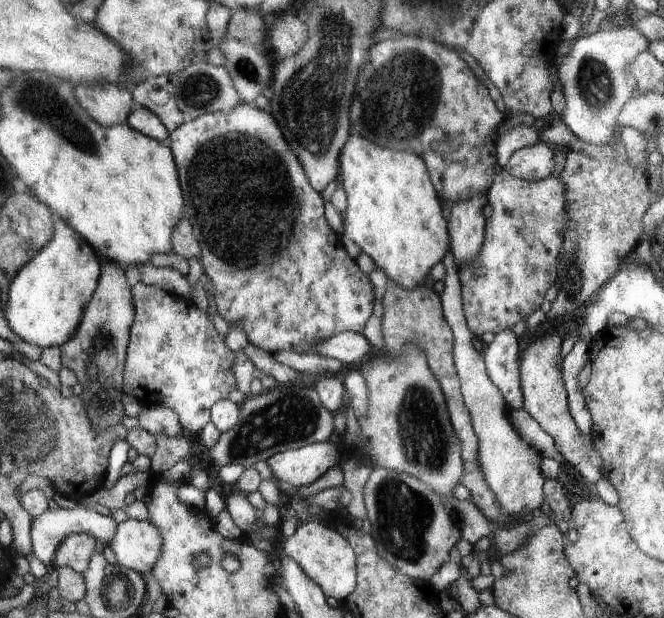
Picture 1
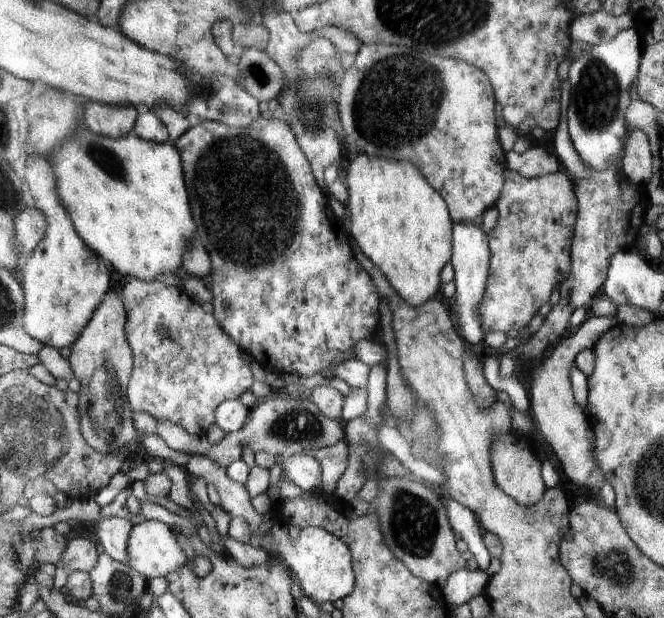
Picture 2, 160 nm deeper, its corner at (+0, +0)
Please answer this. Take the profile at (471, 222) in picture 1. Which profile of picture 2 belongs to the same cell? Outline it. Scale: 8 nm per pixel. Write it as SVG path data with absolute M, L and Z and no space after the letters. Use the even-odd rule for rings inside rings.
M454 223L452 229L453 251L451 263L454 267L456 285L455 314L457 329L462 339L470 344L482 344L486 330L481 323L481 302L483 301L489 275L489 236L484 233L482 226L472 223Z

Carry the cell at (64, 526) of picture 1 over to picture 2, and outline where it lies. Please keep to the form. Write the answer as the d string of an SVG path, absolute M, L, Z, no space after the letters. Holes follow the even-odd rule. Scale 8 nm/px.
M102 517L90 533L94 533L98 542L104 546L104 553L113 557L119 563L127 563L128 537L134 524L129 517Z

